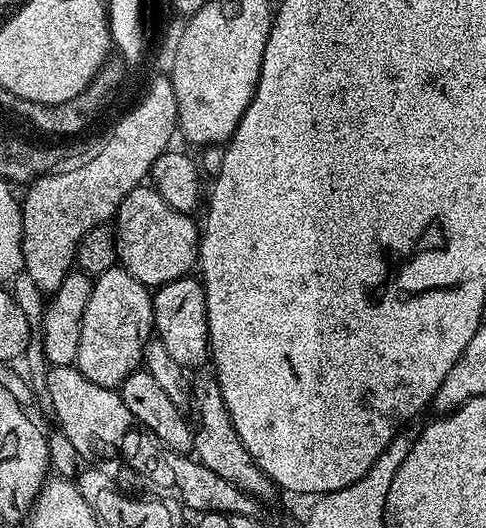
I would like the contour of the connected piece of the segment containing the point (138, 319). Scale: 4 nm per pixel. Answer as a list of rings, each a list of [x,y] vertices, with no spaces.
[[[118,264],[92,281],[89,304],[85,304],[85,316],[81,320],[81,344],[77,344],[75,366],[86,378],[93,380],[93,384],[118,388],[134,370],[140,369],[147,343],[153,338],[152,295],[152,291],[141,284],[141,280],[137,280]]]

